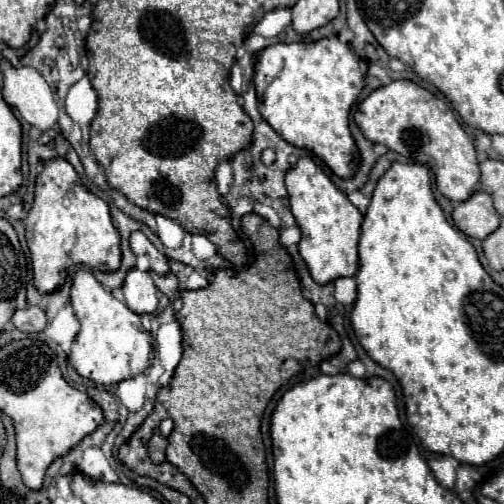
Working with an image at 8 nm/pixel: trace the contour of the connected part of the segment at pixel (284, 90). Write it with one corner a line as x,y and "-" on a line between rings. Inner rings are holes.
337,37
321,39
317,43
277,43
259,53
255,65
255,89
259,97
259,111
263,119
291,145
315,153
325,161
337,177
349,179
361,165
355,139
349,131
349,113
357,97
365,87
365,75
359,71
359,63
349,45
341,43

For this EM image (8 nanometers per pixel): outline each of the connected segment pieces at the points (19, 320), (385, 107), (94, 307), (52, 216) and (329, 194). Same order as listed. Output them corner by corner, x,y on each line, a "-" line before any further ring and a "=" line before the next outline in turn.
25,307
25,309
17,309
13,315
13,325
23,331
23,333
39,333
45,329
47,325
47,317
45,311
39,307
=
401,79
375,89
359,105
355,121
371,143
387,145
391,151
431,167
431,171
439,179
439,193
443,193
453,203
461,203
467,201
471,193
477,193
481,171
473,141
461,129
453,111
447,111
449,105
443,99
435,97
413,81
=
79,271
75,275
71,305
81,323
81,331
71,347
69,363
81,377
101,385
117,385
123,379
143,373
151,365
153,337
143,329
141,317
123,301
117,301
113,292
107,291
89,271
=
57,157
57,159
47,161
45,169
37,177
35,203
25,217
25,231
27,231
25,237
27,237
27,245
31,251
31,263
33,263
33,283
39,293
57,291
65,283
67,269
75,263
85,263
99,271
115,271
121,265
121,235
111,221
109,205
101,197
93,195
81,185
77,171
67,159
=
301,157
291,171
287,171
285,185
289,191
291,211
303,233
299,241
299,253
307,263
311,277
319,285
333,283
339,277
353,277
359,269
357,243
361,233
363,215
347,199
347,195
335,187
335,183
313,163
311,157

